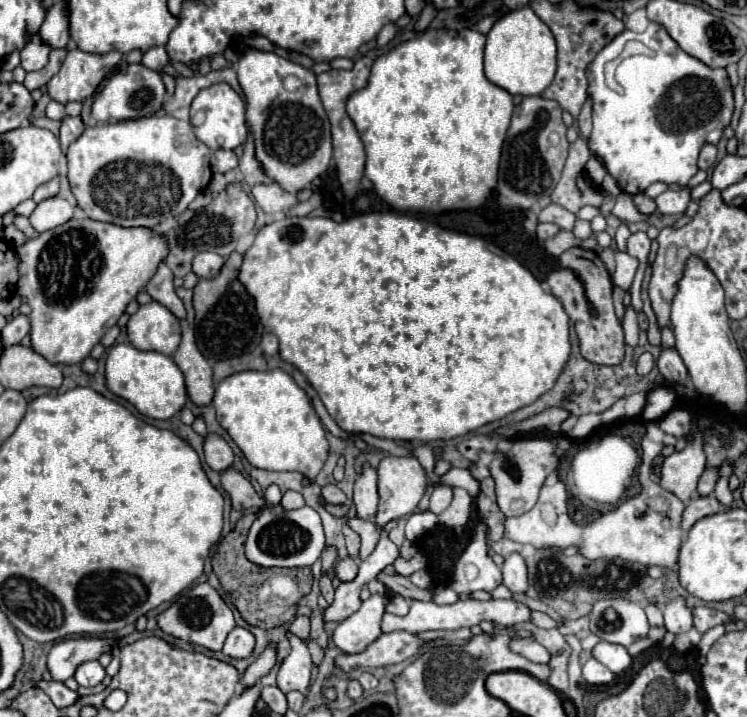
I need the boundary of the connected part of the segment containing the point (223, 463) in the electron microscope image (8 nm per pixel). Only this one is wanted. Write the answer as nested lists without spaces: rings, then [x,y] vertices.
[[[208,435],[206,443],[204,443],[204,459],[212,469],[224,471],[232,465],[234,453],[220,435]]]

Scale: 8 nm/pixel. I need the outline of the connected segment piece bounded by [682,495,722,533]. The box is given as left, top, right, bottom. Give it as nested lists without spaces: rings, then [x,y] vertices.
[[[696,497],[696,499],[690,499],[684,513],[682,513],[682,531],[688,533],[688,529],[702,517],[706,515],[714,515],[720,511],[720,503],[716,497]]]

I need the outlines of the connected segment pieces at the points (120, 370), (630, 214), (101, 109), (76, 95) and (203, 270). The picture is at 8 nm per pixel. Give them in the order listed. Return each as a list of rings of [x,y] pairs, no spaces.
[[[118,343],[106,355],[106,383],[108,389],[132,403],[142,415],[152,419],[170,419],[186,403],[184,375],[172,357],[158,351],[140,351],[130,343]]]
[[[620,195],[620,197],[618,197],[612,213],[614,213],[616,217],[620,217],[622,221],[626,221],[626,223],[636,223],[636,221],[640,221],[640,219],[646,219],[646,215],[638,213],[638,209],[636,209],[634,203],[632,203],[632,197],[628,197],[628,195]]]
[[[140,63],[128,65],[124,71],[116,73],[104,85],[104,89],[98,93],[98,97],[92,105],[92,117],[102,123],[114,123],[114,121],[126,121],[126,119],[138,119],[138,117],[152,115],[162,107],[164,93],[166,93],[166,89],[164,89],[162,77],[156,71],[152,71]]]
[[[78,47],[70,49],[60,71],[48,81],[48,95],[58,103],[84,101],[100,85],[104,75],[122,59],[122,53],[106,55],[84,53]]]
[[[202,251],[194,257],[192,261],[192,271],[198,275],[198,277],[204,277],[204,279],[212,279],[214,275],[218,275],[218,271],[222,269],[224,265],[224,259],[218,255],[218,253],[210,253],[210,251]]]

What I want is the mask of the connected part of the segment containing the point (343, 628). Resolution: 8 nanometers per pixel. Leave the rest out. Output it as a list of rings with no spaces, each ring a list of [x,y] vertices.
[[[390,591],[384,595],[372,595],[354,615],[340,621],[332,637],[336,647],[344,653],[362,653],[372,641],[376,641],[382,635],[380,621],[390,599]]]

